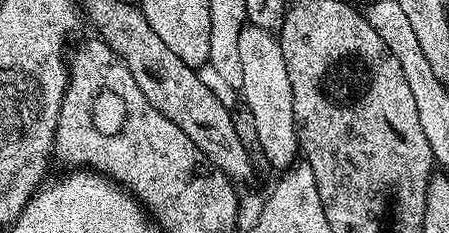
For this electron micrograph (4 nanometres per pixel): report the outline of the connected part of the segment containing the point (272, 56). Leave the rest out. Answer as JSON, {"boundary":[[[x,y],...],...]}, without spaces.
{"boundary":[[[251,24],[245,25],[242,36],[238,36],[238,49],[242,59],[242,84],[239,89],[242,91],[243,105],[254,112],[254,120],[258,124],[258,140],[262,143],[267,165],[277,166],[277,171],[283,172],[298,158],[294,96],[290,92],[286,56],[282,56],[279,41],[269,31]]]}

